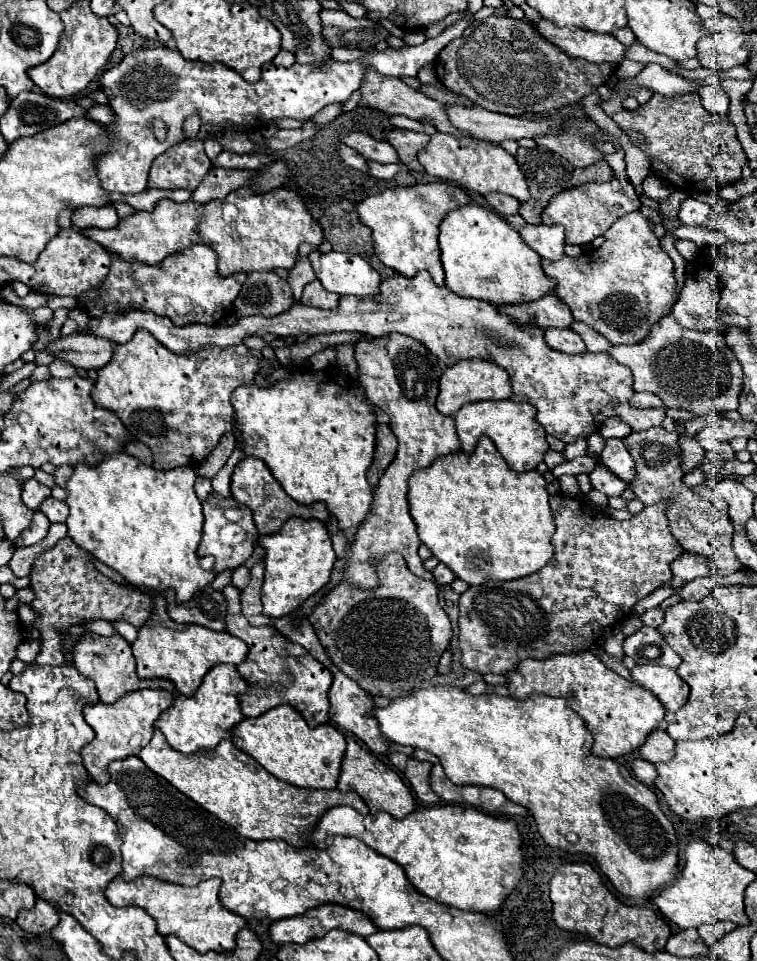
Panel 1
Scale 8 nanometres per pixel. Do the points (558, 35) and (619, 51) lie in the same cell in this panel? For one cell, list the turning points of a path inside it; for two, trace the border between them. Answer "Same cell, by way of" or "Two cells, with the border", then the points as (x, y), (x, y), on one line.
Same cell, by way of (558, 37), (572, 47), (604, 40)

